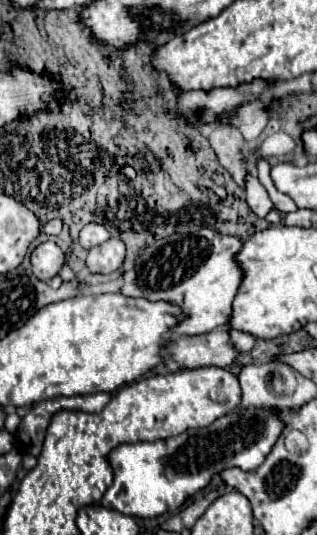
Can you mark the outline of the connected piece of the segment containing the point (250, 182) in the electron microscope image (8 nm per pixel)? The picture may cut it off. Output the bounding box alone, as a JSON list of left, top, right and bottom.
[245,173,273,217]

